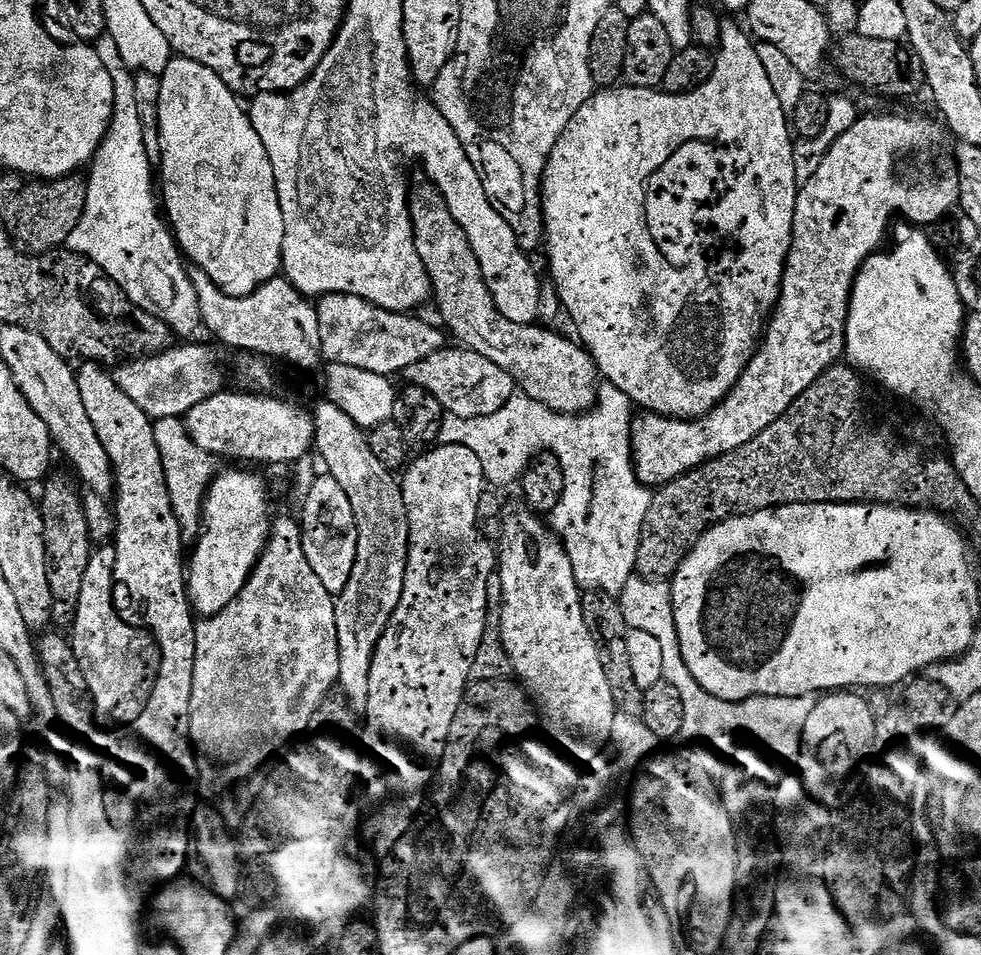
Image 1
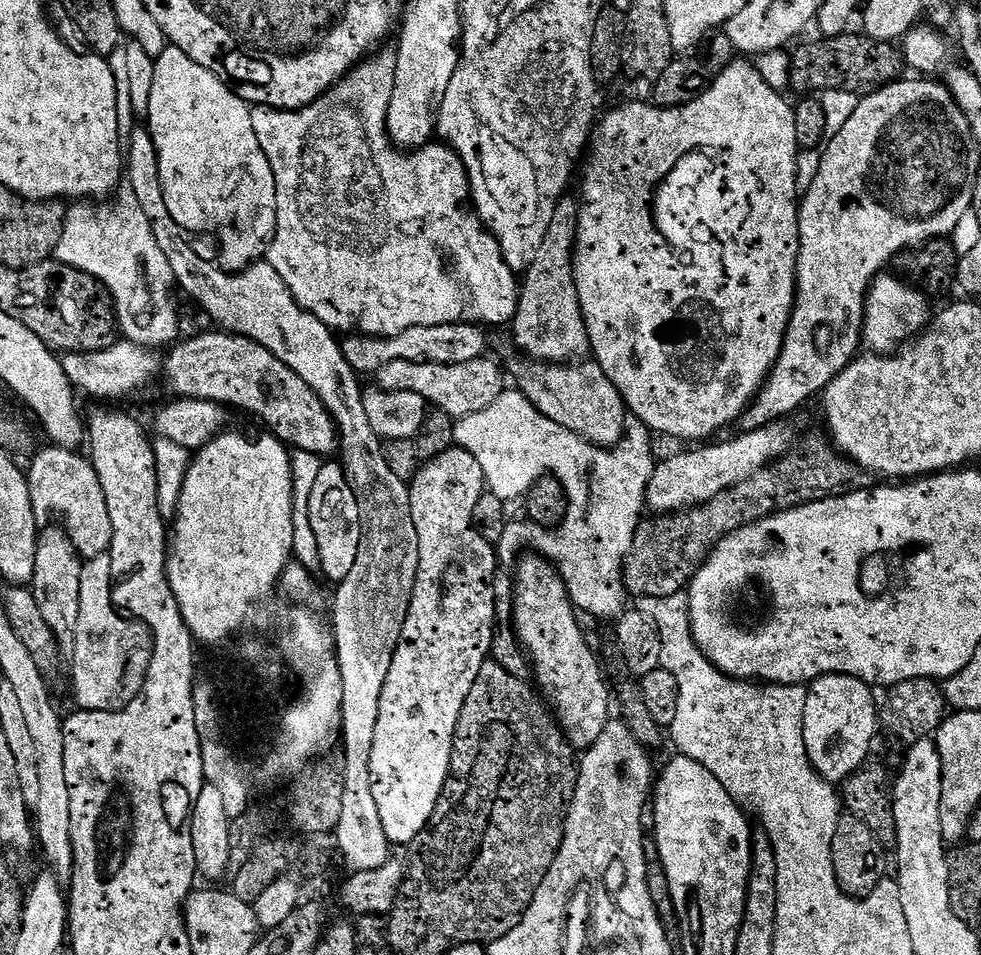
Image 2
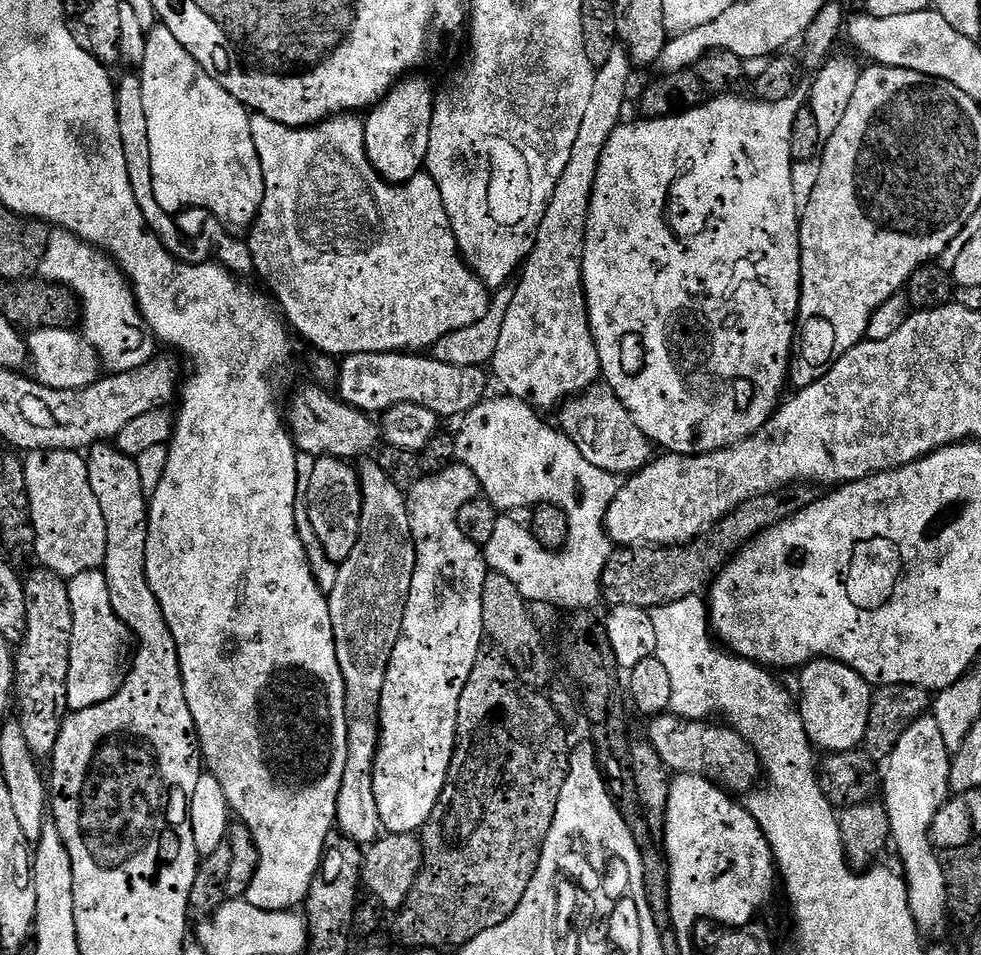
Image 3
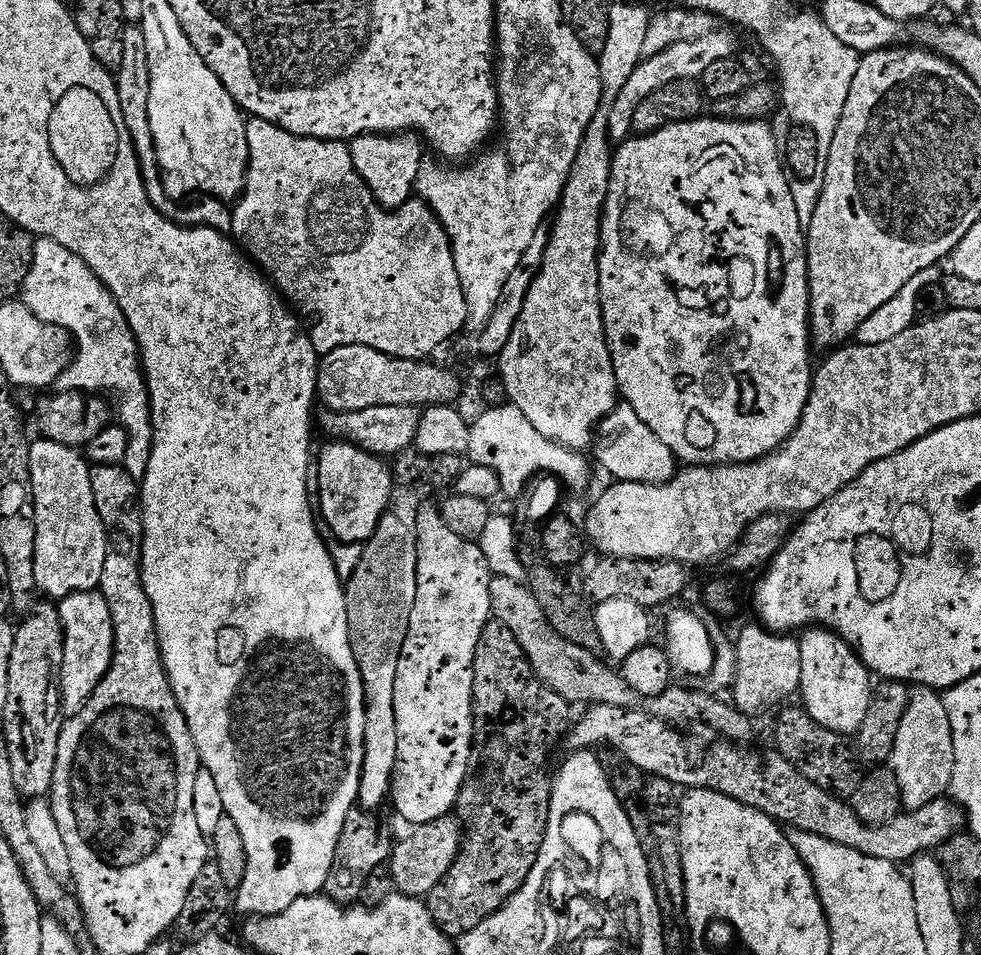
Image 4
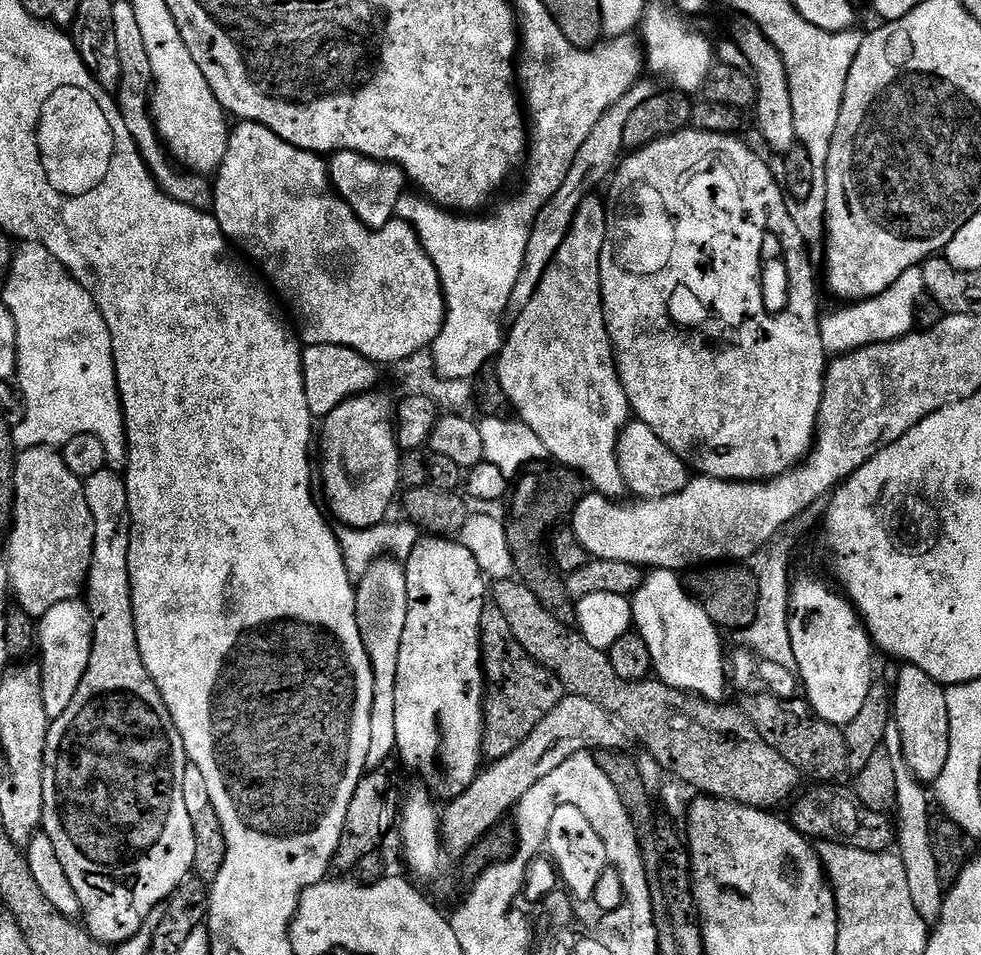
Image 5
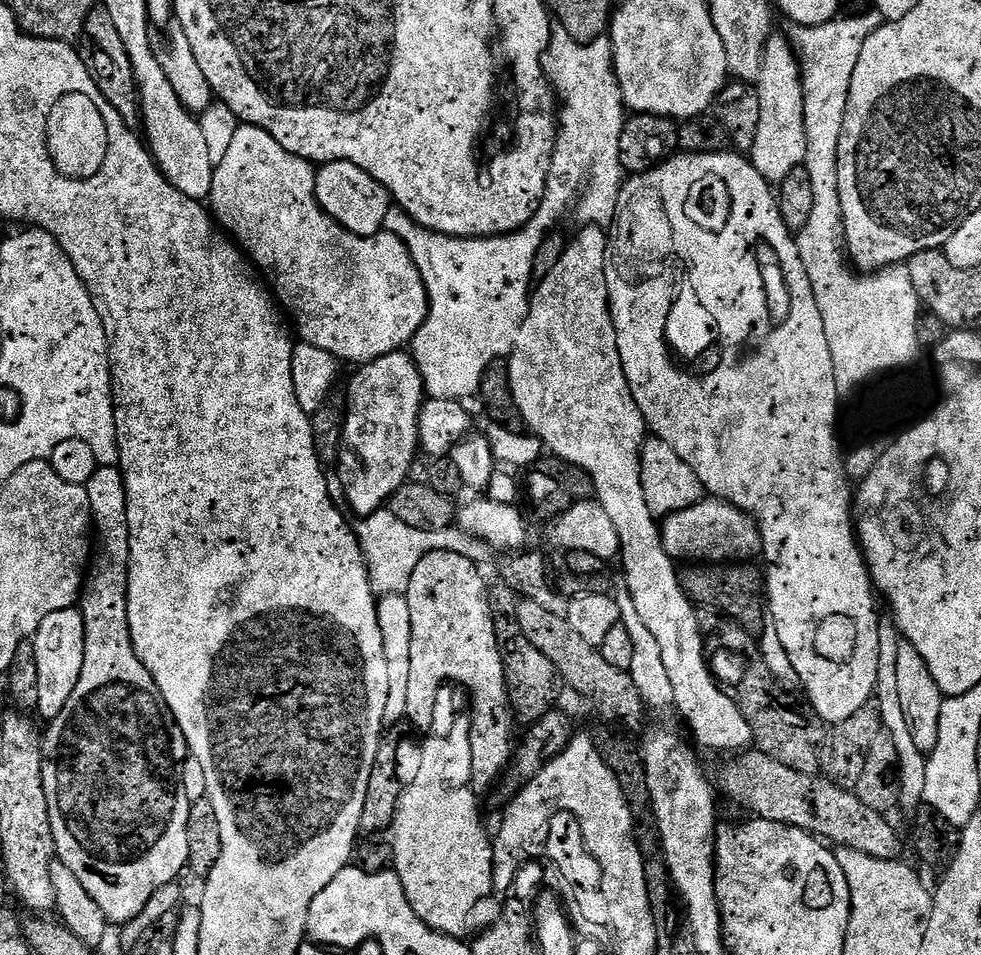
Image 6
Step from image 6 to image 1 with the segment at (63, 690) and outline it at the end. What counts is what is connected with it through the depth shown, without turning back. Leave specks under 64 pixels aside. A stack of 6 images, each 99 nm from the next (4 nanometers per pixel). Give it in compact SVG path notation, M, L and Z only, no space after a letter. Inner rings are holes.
M112 546L97 547L86 566L86 578L82 578L82 594L78 594L76 618L70 625L70 641L77 658L86 669L83 679L92 696L95 715L113 720L116 723L113 725L127 726L140 717L142 710L146 710L148 699L156 685L156 675L160 672L160 646L151 632L143 627L135 628L134 625L127 624L116 613L116 608L112 605L112 588L116 587L116 549Z

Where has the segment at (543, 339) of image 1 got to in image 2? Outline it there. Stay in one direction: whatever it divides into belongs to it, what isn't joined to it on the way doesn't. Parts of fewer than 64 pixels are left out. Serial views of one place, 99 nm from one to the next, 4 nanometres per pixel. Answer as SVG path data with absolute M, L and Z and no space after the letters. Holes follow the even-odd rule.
M520 354L515 355L508 360L507 375L511 379L512 376L516 379L515 387L523 392L525 398L541 414L550 418L550 422L578 434L590 444L595 444L599 448L615 449L625 435L625 424L630 413L624 406L620 391L616 389L614 382L610 382L610 378L606 378L600 364L595 362L589 362L589 364L584 364L588 362L537 362Z

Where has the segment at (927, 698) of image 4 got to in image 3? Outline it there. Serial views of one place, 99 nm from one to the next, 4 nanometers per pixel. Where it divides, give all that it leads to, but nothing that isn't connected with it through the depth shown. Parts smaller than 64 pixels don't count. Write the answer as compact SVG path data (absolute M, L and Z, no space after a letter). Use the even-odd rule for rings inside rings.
M925 714L907 728L897 746L888 755L882 772L882 806L892 823L891 843L900 851L904 863L902 875L908 885L910 910L916 919L916 927L928 934L944 924L944 915L949 915L946 874L937 847L932 843L931 826L935 815L950 799L950 770L952 756L942 737L938 722Z

